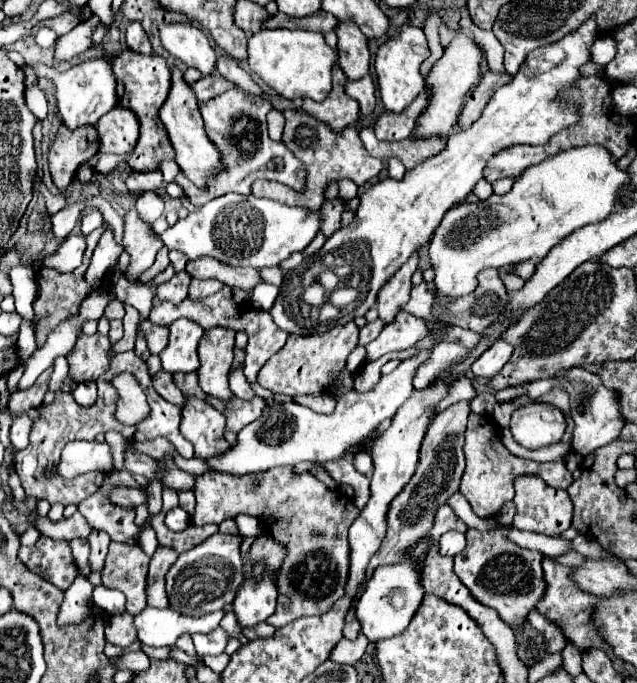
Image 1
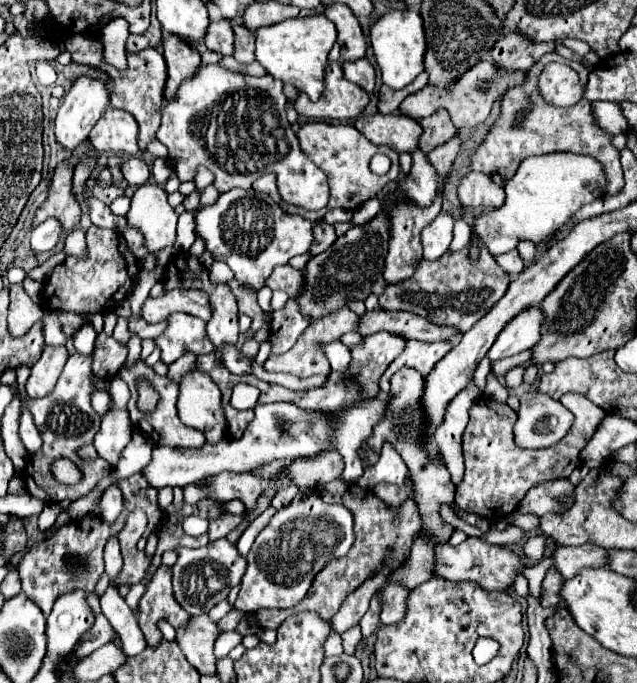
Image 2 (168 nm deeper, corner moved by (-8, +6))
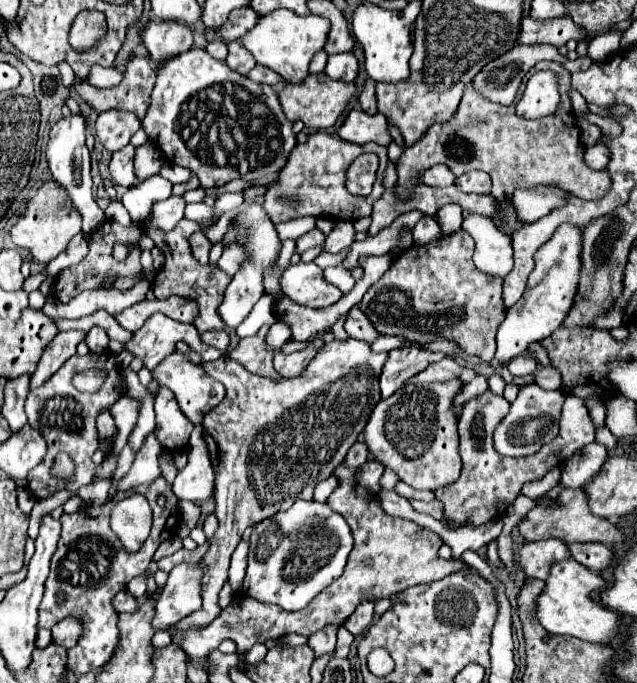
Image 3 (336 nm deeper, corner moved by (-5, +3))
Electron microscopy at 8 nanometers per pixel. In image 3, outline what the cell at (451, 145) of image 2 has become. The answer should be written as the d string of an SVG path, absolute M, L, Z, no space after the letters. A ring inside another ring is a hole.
M435 165L431 169L425 169L423 175L419 175L419 179L421 183L431 187L447 187L447 185L453 185L455 175L445 165Z

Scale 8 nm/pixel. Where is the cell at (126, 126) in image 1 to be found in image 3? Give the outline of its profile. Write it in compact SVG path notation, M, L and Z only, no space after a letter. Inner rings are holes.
M111 109L111 111L103 111L97 117L95 127L99 141L107 151L121 151L129 143L131 135L141 127L141 121L135 117L135 113ZM127 117L129 117L129 125L127 125ZM121 125L127 125L129 129L121 129Z

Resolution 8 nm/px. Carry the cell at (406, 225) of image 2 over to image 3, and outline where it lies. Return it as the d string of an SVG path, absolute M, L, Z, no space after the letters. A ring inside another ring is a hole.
M537 63L524 76L517 98L509 107L487 101L485 97L475 93L473 83L469 83L455 117L451 117L451 121L443 125L431 125L423 141L417 141L415 145L403 151L397 165L399 197L401 195L405 197L409 189L419 181L417 179L419 171L429 169L439 163L447 165L455 175L463 175L473 169L481 169L489 173L493 179L491 193L499 203L511 203L515 189L527 189L527 187L537 187L537 185L555 185L559 189L575 193L581 199L603 197L611 185L611 179L607 171L603 169L593 171L583 161L585 147L579 141L577 123L575 123L575 117L571 115L569 89L571 89L571 73L565 71L559 63ZM541 69L549 69L557 75L561 105L557 107L555 113L547 117L527 121L515 115L516 103L523 94L531 75Z

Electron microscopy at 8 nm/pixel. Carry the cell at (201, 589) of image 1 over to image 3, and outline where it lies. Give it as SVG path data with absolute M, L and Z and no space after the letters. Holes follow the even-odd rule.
M181 563L169 573L167 585L155 599L153 629L169 629L201 607L201 575L203 571L195 563Z

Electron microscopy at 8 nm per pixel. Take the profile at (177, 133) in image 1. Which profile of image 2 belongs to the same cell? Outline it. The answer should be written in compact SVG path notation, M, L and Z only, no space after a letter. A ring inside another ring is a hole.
M166 36L162 40L162 50L168 66L164 98L166 102L170 102L170 98L174 98L174 92L178 92L178 86L186 82L186 78L192 78L198 72L198 66L202 66L202 62L196 48L178 36Z

